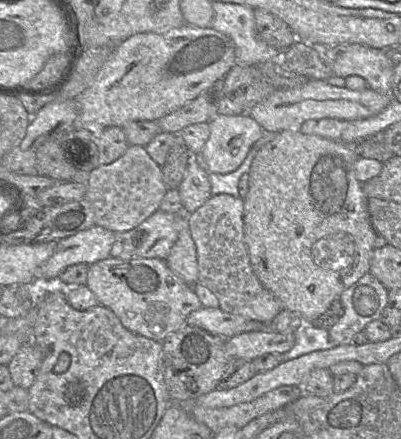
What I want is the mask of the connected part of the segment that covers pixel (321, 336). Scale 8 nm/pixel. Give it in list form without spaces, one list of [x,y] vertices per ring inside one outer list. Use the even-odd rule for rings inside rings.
[[[304,322],[296,329],[294,336],[295,344],[288,352],[284,353],[285,360],[295,359],[313,351],[335,347],[328,330],[315,327],[311,322]]]

